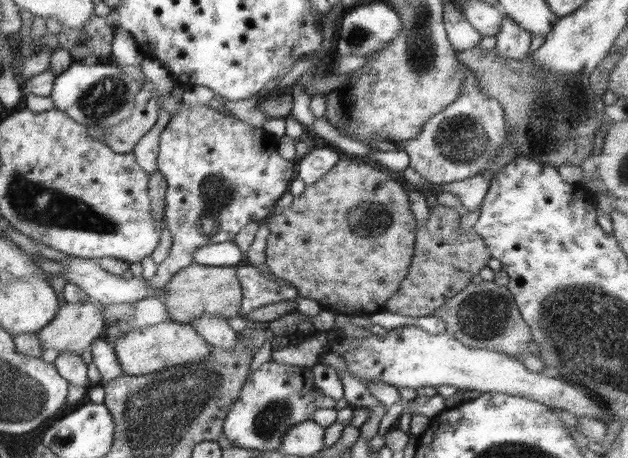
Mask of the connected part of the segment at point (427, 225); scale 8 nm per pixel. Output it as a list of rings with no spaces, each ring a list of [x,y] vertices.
[[[436,202],[429,206],[428,220],[416,225],[414,255],[406,279],[385,303],[385,311],[407,317],[431,315],[456,294],[462,293],[491,259],[490,250],[473,228],[469,231],[460,229],[461,216],[457,210]]]

